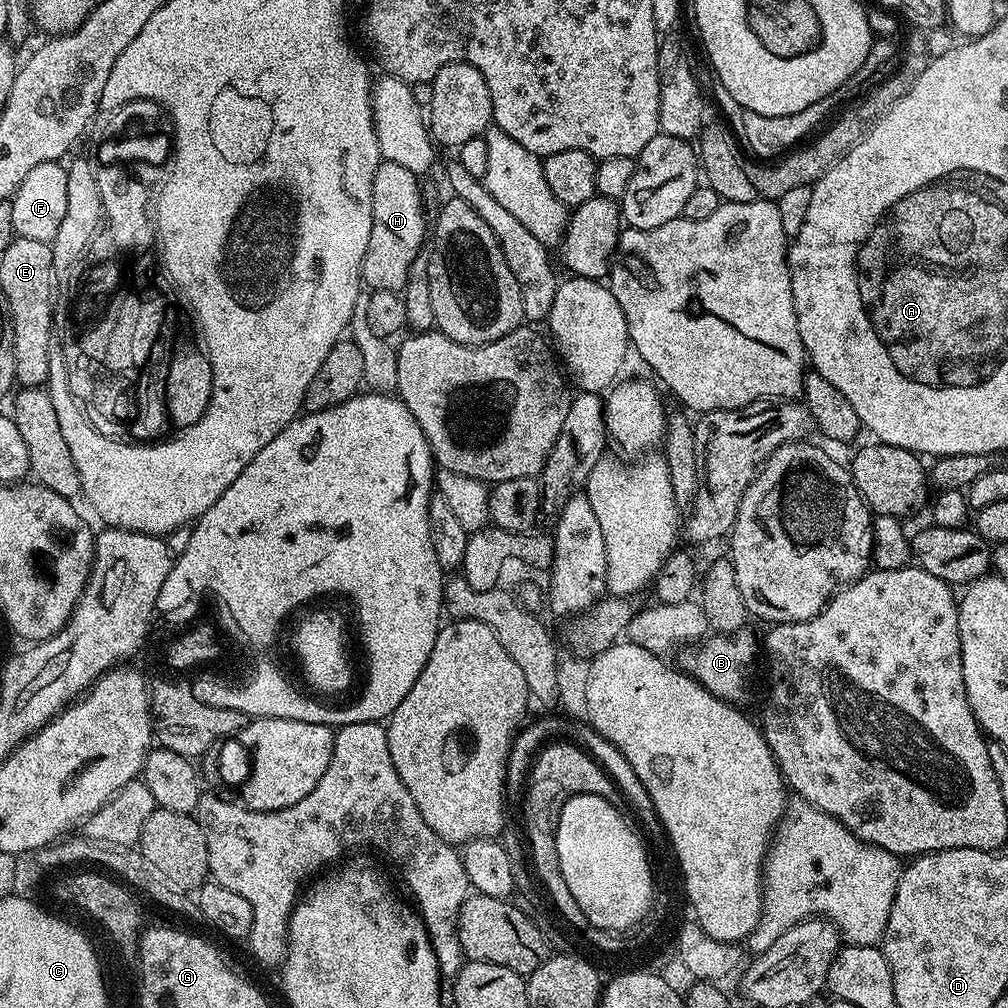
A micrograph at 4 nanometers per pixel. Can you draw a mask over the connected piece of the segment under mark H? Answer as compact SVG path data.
M389 160L380 163L374 174L370 246L366 246L366 258L360 271L363 283L367 287L369 284L369 289L399 293L408 280L414 258L425 247L424 200L420 197L420 184L416 180L419 180L417 173Z

